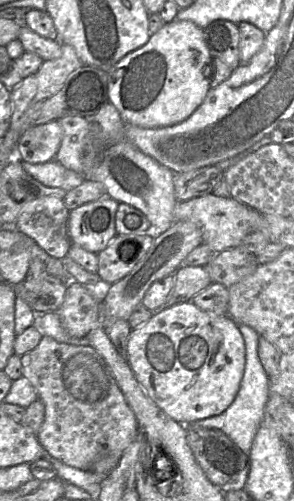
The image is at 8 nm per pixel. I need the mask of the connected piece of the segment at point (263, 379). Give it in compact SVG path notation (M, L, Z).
M238 324L245 343L245 369L239 391L228 409L223 413L201 419L191 424L183 424L190 427L202 427L206 429L218 429L226 434L244 453L250 453L254 437L261 426L267 401L270 397L269 376L265 372L258 356L259 335L251 327Z

